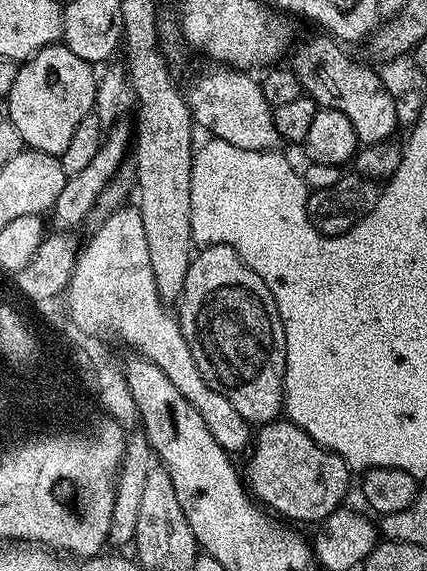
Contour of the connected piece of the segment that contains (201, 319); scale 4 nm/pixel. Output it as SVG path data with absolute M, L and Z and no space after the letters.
M208 245L191 256L176 308L177 323L202 378L246 421L275 420L284 409L286 336L264 279L232 246Z

